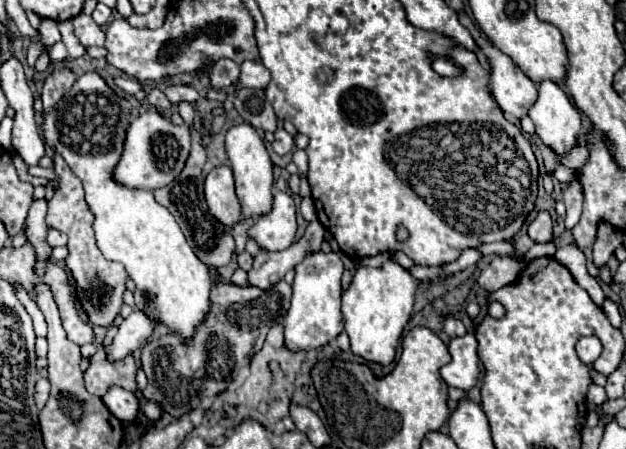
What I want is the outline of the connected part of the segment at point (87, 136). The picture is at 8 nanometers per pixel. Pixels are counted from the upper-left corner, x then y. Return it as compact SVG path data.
M95 70L81 74L53 112L43 114L45 144L61 154L73 174L83 182L85 200L95 216L97 246L107 260L121 262L137 284L137 308L157 316L173 332L191 338L195 326L209 310L211 274L189 248L173 214L153 200L153 192L125 188L113 180L113 168L125 148L125 132L131 124L133 106L117 96Z

